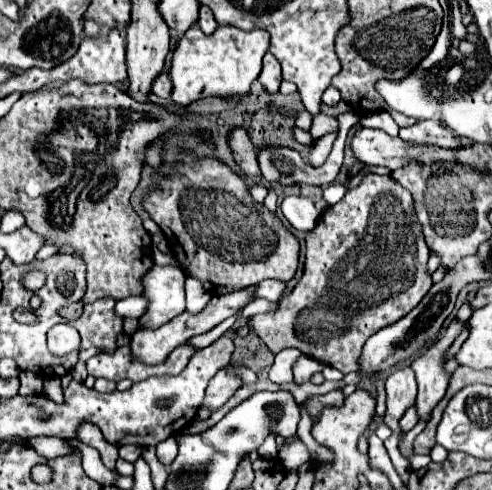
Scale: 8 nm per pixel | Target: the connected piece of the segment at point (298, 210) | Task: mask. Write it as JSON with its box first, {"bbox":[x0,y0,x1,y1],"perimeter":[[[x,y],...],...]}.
{"bbox":[280,196,318,232],"perimeter":[[[288,196],[284,198],[282,206],[280,206],[284,218],[292,224],[292,228],[302,230],[302,232],[310,232],[314,230],[316,222],[318,222],[318,210],[314,208],[314,202],[310,198],[304,196]]]}

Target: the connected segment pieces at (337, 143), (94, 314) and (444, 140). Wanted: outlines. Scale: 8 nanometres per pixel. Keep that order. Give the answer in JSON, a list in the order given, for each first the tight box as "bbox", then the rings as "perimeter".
[{"bbox":[258,112,360,186],"perimeter":[[[346,112],[346,114],[340,114],[338,116],[340,120],[340,132],[337,133],[337,138],[334,141],[332,152],[328,156],[328,160],[320,166],[320,168],[314,168],[310,164],[306,164],[300,156],[298,150],[294,148],[274,148],[272,144],[264,144],[258,148],[258,164],[260,164],[260,170],[262,170],[262,176],[264,180],[268,182],[280,182],[284,186],[290,186],[290,184],[312,184],[312,186],[322,186],[322,184],[330,184],[336,174],[340,172],[344,158],[344,140],[346,140],[346,134],[348,130],[360,120],[358,114],[354,112]]]},{"bbox":[72,298,122,354],"perimeter":[[[102,298],[94,304],[84,306],[80,320],[74,320],[72,326],[82,336],[82,348],[102,348],[108,354],[118,350],[118,336],[122,334],[122,318],[114,314],[116,300]]]},{"bbox":[400,118,460,148],"perimeter":[[[436,118],[416,122],[408,128],[400,128],[400,138],[408,140],[408,142],[420,142],[420,144],[438,144],[438,146],[446,146],[446,148],[460,146],[458,138],[448,128],[444,128]]]}]

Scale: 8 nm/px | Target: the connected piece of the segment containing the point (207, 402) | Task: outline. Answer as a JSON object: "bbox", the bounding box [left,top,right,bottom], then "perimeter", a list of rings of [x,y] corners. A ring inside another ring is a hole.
{"bbox":[202,370,242,410],"perimeter":[[[220,370],[208,384],[206,388],[206,396],[202,406],[210,408],[210,410],[218,410],[238,388],[242,386],[242,382],[230,374],[226,374],[224,370]]]}

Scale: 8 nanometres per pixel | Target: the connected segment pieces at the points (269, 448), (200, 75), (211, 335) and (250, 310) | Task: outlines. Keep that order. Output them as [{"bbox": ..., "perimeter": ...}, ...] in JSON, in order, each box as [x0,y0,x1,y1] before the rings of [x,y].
[{"bbox":[258,436,280,458],"perimeter":[[[268,436],[268,438],[264,440],[264,444],[260,446],[258,454],[260,454],[260,458],[278,458],[278,456],[280,456],[280,454],[278,454],[278,446],[276,446],[274,436]]]},{"bbox":[170,26,270,106],"perimeter":[[[198,26],[184,32],[172,52],[170,78],[174,84],[172,102],[186,106],[204,96],[248,94],[252,82],[262,70],[262,56],[270,44],[264,30],[236,30],[234,26],[218,26],[216,34],[204,34]]]},{"bbox":[187,316,236,349],"perimeter":[[[236,316],[227,318],[209,332],[190,338],[187,341],[187,343],[193,345],[198,349],[210,346],[216,340],[218,340],[218,338],[220,338],[227,330],[229,330],[233,326],[235,321],[236,321]]]},{"bbox":[242,298,278,318],"perimeter":[[[256,298],[242,310],[242,316],[248,318],[248,316],[254,316],[254,314],[266,314],[266,312],[276,310],[276,308],[278,308],[278,302],[270,302],[266,298]]]}]

